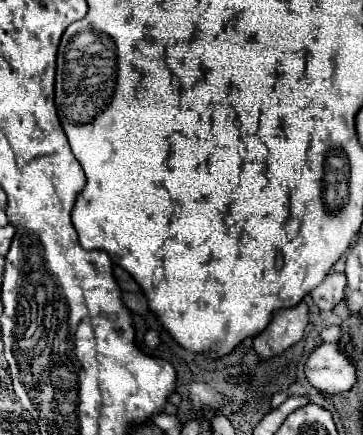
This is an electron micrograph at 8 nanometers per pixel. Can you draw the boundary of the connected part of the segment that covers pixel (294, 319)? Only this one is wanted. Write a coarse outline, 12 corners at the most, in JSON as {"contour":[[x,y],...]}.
{"contour":[[307,305],[273,315],[253,339],[259,359],[295,345],[307,327]]}

